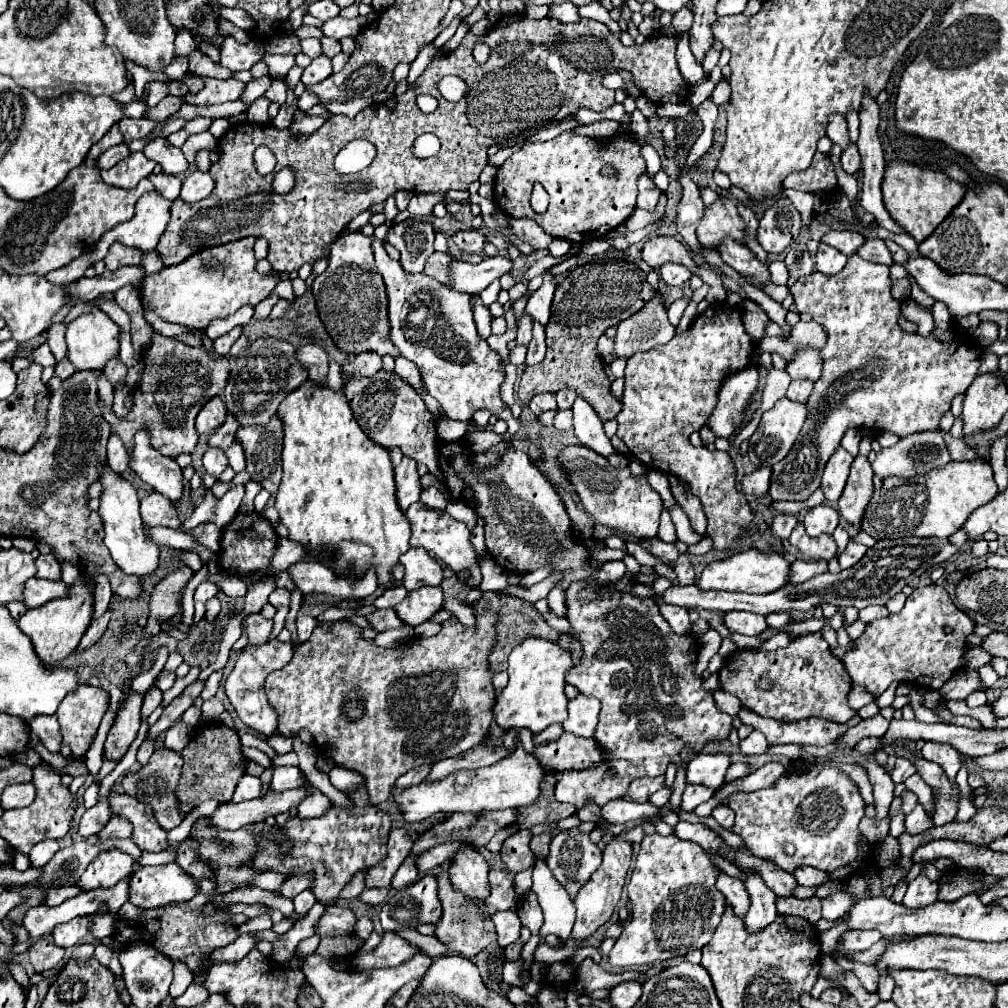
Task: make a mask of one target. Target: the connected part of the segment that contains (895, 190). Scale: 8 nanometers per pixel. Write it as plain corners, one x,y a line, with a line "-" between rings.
890,160
884,170
882,194
884,194
884,204
890,216
906,230
906,234
910,234
920,244
924,238
928,238
936,230
936,226
962,200
964,186
940,170
924,168
914,162

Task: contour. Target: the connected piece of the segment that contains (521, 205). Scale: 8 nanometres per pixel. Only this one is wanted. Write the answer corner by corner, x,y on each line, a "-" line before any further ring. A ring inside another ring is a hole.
562,132
552,140
528,144
520,152
512,154
496,174
494,200
496,206
512,218
532,218
548,234
574,244
584,244
604,238
610,230
626,222
636,208
636,180
644,170
646,162
640,154
640,146
630,134
614,136
614,140
608,140
598,148
588,136
-
604,164
614,164
620,178
602,178
600,168
-
534,182
540,182
550,194
546,214
536,214
530,206

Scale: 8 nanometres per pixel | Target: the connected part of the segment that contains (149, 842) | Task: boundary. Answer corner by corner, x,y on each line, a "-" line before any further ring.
114,790
108,792
108,802
110,810
116,816
124,816
132,826
132,840
134,844
144,850
144,852
162,852
166,850
166,830
160,828
160,824
154,820
152,808
142,804
140,800
128,796
128,794
118,794

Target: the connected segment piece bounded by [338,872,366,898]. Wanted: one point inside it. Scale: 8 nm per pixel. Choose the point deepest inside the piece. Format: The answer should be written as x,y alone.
356,885

